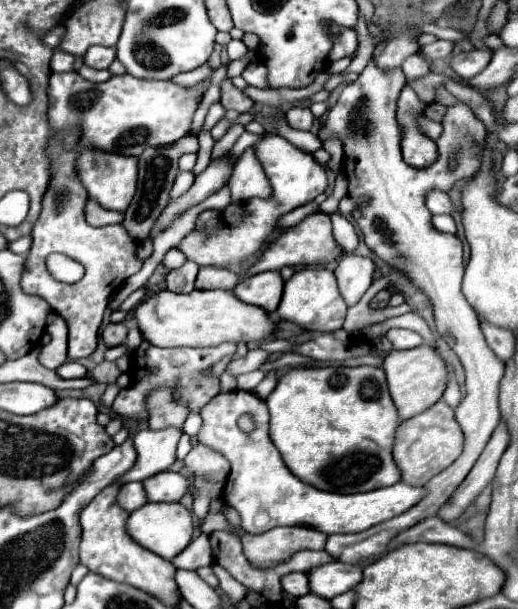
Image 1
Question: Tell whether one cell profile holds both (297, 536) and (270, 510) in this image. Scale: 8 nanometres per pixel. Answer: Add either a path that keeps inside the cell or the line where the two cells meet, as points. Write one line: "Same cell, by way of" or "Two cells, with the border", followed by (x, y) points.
Two cells, with the border (255, 534), (265, 533), (267, 530), (273, 529), (277, 526), (313, 527), (315, 530), (322, 531), (322, 533), (325, 534)

